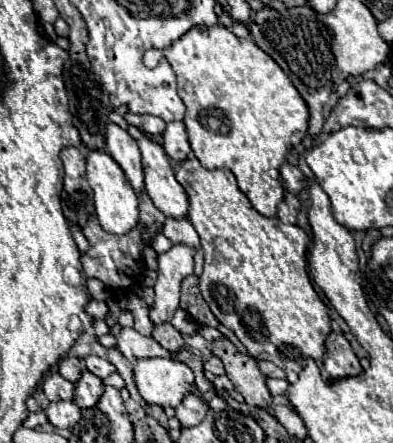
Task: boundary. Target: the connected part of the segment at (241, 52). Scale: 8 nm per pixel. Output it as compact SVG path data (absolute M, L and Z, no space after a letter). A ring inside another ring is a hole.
M194 26L170 48L148 50L144 54L144 66L154 68L160 58L166 56L178 78L178 94L186 104L184 124L188 130L190 146L200 164L208 170L228 168L238 180L238 188L248 196L250 204L262 216L276 216L278 204L284 200L284 182L280 178L280 166L286 162L288 152L302 142L308 130L308 104L294 88L288 74L260 50L254 40L238 38L224 26L204 28Z

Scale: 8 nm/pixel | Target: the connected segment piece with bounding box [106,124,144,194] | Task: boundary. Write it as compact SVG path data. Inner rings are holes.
M116 124L106 126L106 146L110 156L124 170L128 182L136 190L136 194L144 192L144 172L142 172L142 156L136 140Z

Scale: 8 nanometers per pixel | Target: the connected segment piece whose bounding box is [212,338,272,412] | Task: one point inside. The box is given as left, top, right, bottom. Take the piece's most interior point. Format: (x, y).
(243, 371)

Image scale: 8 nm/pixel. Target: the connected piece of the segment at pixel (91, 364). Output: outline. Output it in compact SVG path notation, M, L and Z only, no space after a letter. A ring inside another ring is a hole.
M86 356L86 358L84 358L84 366L86 366L92 374L96 374L98 378L106 378L106 376L110 376L112 372L116 372L116 368L114 368L108 360L98 358L98 356Z

